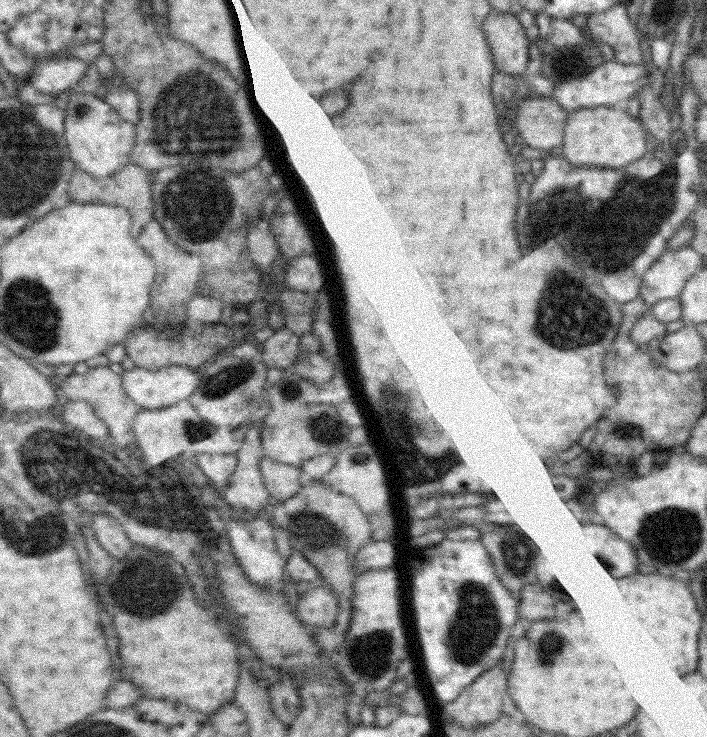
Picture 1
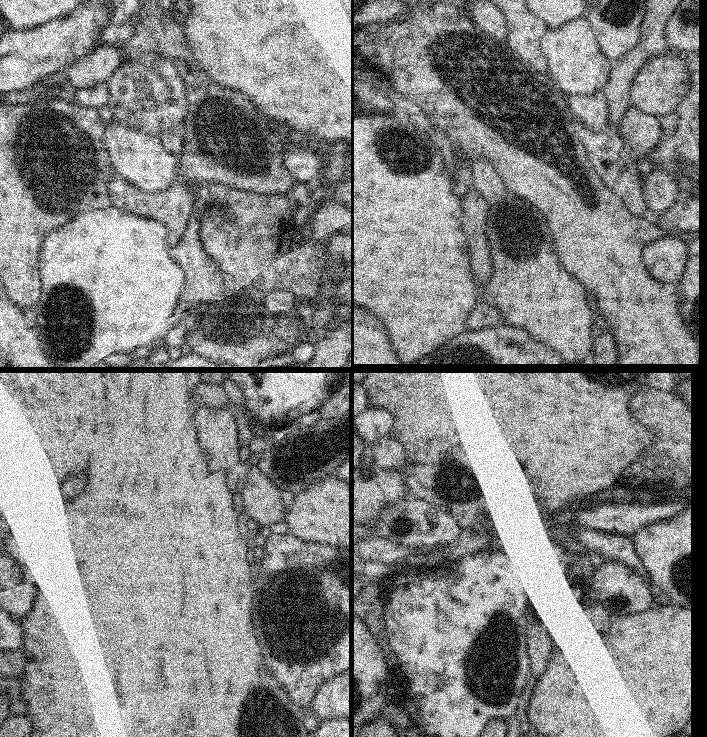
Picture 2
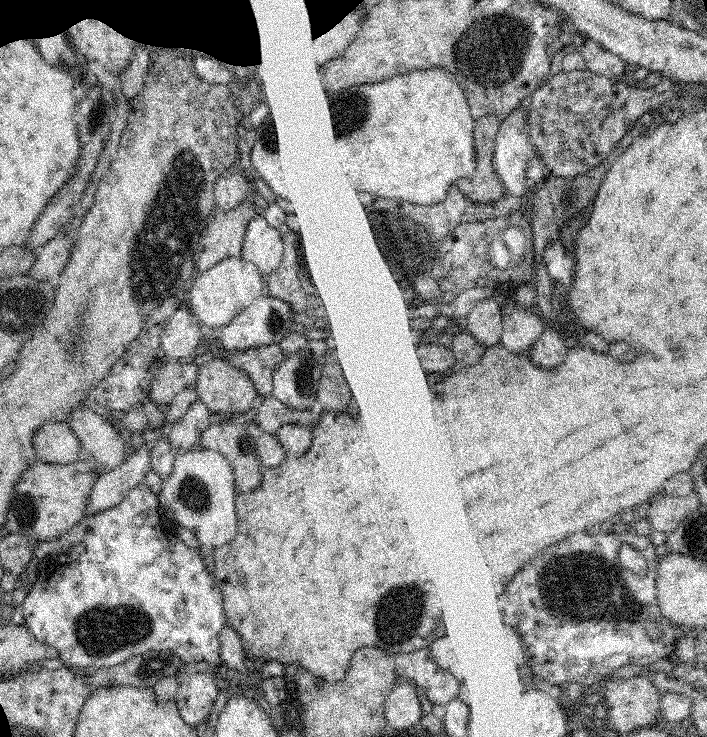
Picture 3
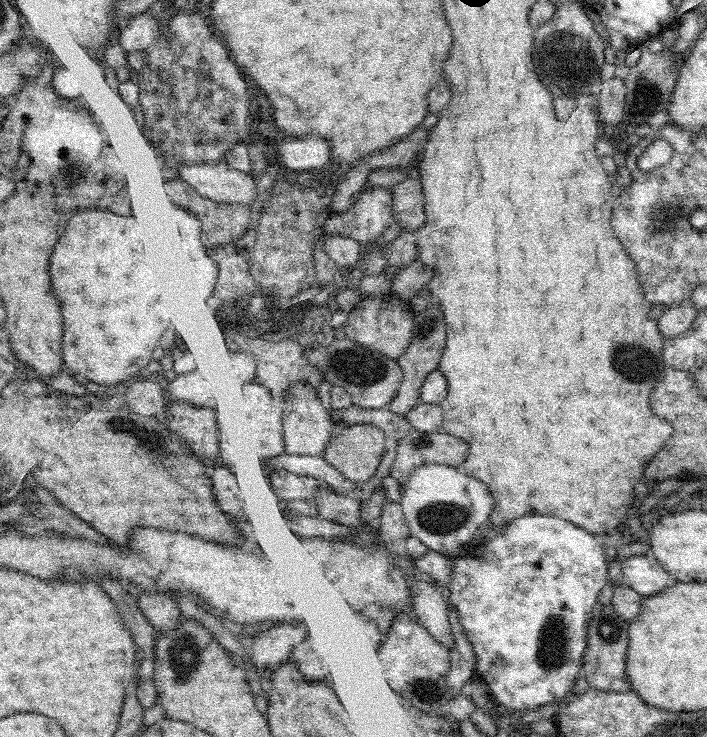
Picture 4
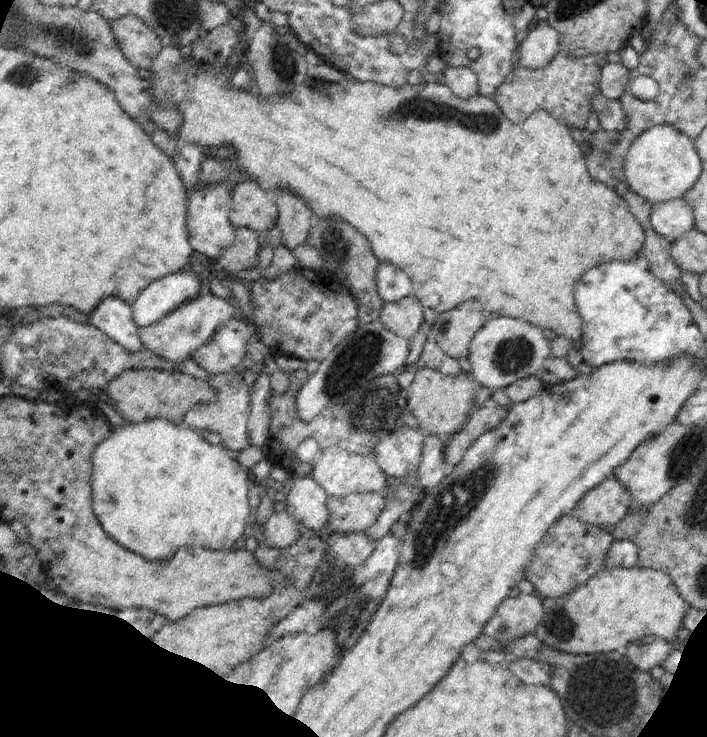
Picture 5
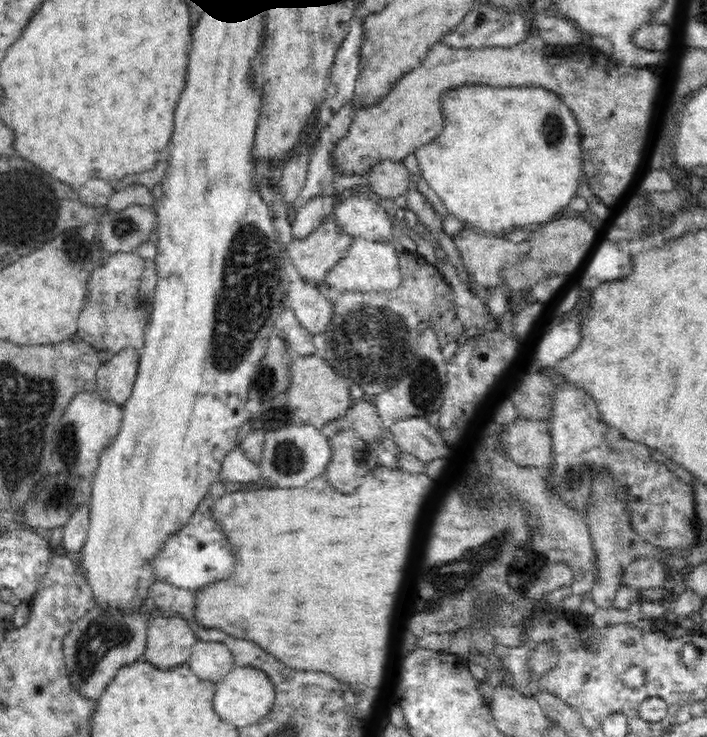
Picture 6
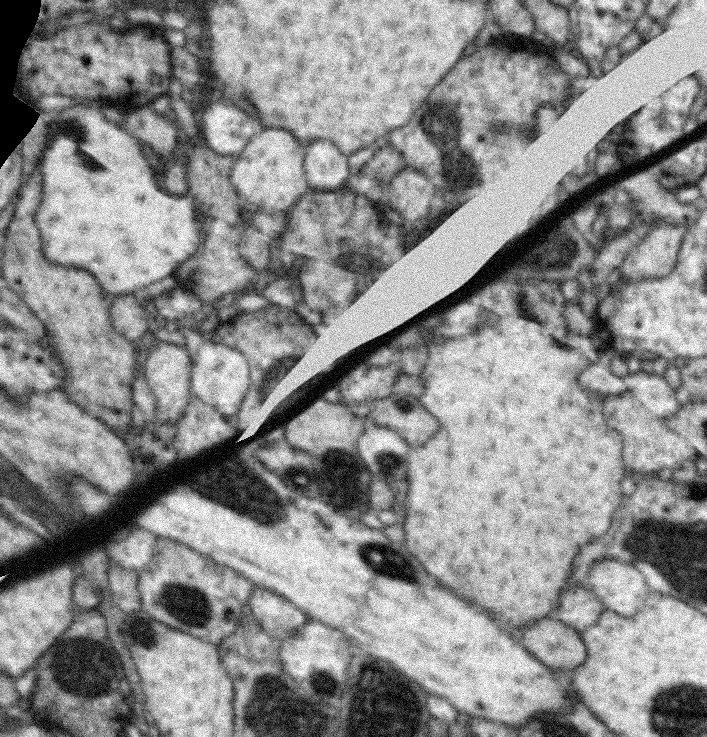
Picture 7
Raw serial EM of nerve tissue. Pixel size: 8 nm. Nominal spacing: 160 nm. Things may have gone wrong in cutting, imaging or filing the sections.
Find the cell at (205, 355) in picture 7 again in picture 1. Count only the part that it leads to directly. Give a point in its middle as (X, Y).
(176, 439)

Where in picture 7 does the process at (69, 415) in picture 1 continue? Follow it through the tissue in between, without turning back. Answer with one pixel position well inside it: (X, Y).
(129, 318)

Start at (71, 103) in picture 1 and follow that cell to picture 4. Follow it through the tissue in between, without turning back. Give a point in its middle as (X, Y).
(223, 185)

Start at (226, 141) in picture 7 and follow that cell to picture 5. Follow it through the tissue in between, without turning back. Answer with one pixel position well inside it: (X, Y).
(114, 317)

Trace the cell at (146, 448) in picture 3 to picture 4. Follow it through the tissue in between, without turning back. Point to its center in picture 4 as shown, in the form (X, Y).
(430, 606)

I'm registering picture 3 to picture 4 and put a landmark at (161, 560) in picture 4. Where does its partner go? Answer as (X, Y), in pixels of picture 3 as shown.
(85, 262)

